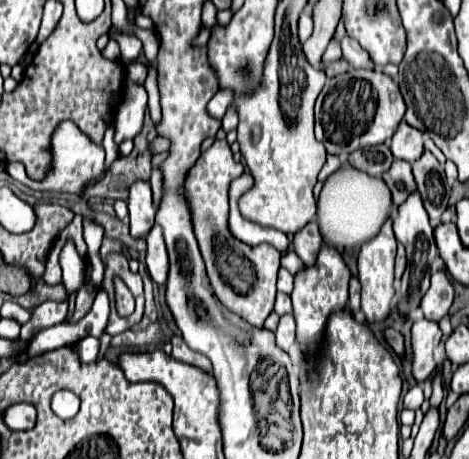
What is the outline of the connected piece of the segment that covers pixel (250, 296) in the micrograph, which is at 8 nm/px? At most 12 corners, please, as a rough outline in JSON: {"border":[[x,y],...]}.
{"border":[[227,141],[185,177],[195,237],[217,299],[263,327],[281,253],[227,229]]}

